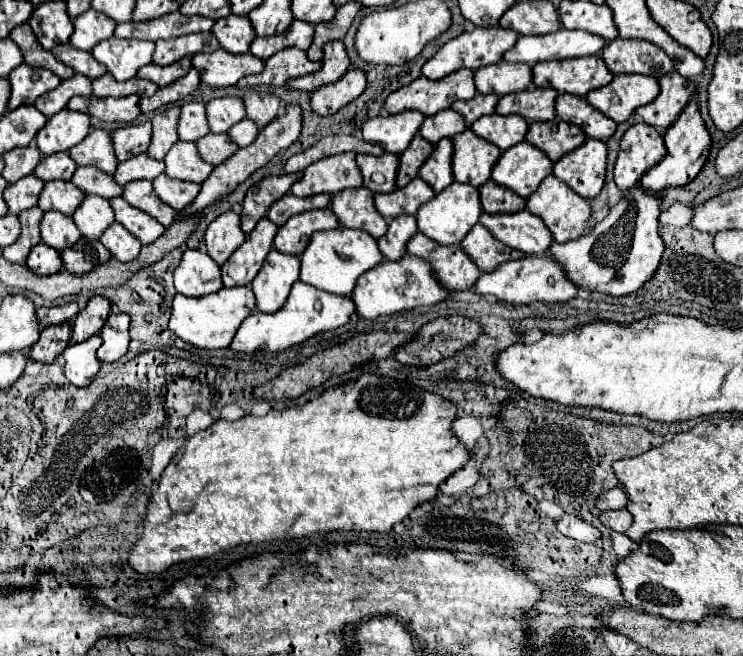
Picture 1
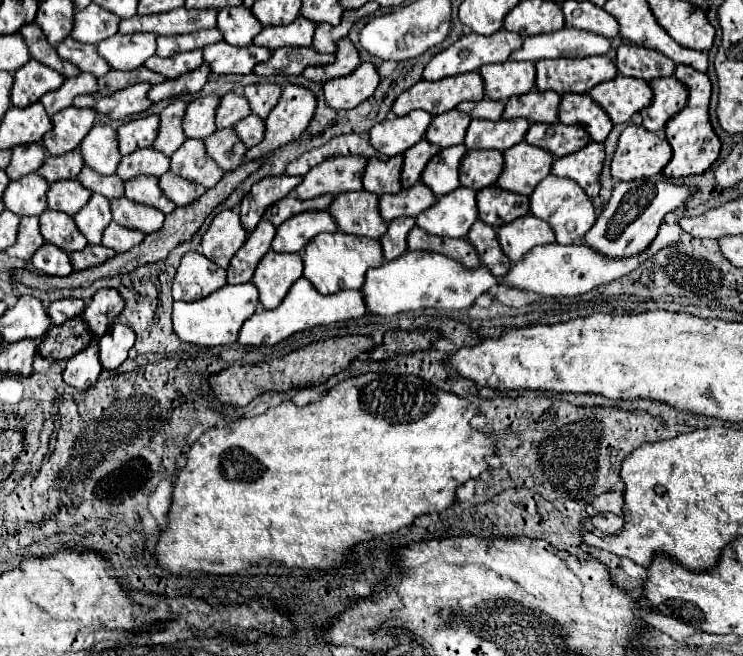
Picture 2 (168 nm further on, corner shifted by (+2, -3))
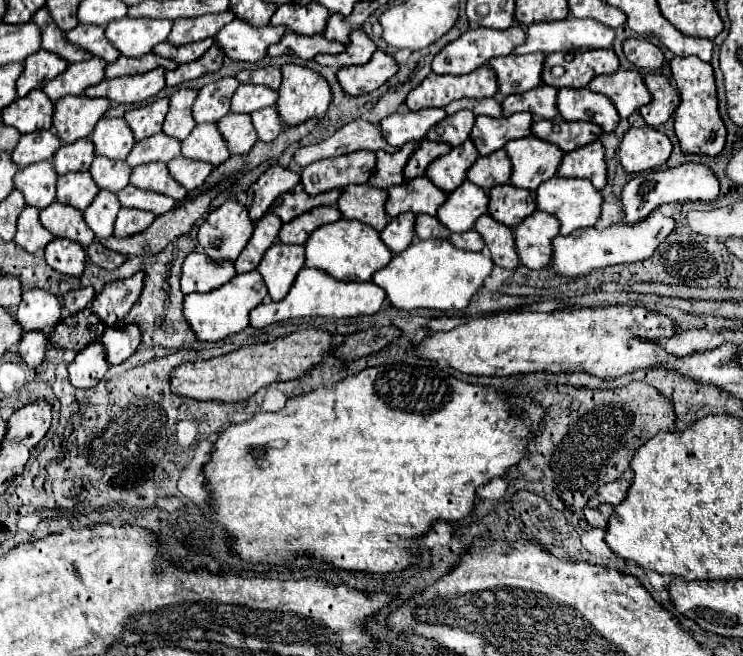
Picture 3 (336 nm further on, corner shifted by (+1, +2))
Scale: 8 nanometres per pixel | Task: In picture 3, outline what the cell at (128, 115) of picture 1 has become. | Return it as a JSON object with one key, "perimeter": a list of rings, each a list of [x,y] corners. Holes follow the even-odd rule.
{"perimeter":[[[156,68],[146,74],[104,80],[84,90],[88,98],[108,98],[116,104],[138,104],[154,98],[164,88],[164,70]]]}

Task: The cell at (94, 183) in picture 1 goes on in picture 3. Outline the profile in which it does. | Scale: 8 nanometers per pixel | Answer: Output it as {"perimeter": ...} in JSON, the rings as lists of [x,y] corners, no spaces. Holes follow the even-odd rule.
{"perimeter":[[[96,156],[92,166],[90,166],[90,174],[92,174],[94,182],[98,184],[98,188],[110,190],[116,194],[128,186],[130,168],[124,162],[104,160],[102,156]]]}

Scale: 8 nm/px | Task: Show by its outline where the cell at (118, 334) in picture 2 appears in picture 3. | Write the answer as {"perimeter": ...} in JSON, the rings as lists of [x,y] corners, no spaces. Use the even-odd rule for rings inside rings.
{"perimeter":[[[126,324],[122,328],[108,328],[100,342],[106,348],[108,364],[120,364],[138,350],[140,330],[134,324]]]}

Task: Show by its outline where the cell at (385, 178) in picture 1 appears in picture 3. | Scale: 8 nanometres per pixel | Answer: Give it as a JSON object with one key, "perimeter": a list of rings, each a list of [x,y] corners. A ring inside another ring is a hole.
{"perimeter":[[[408,142],[396,154],[388,154],[384,150],[376,152],[376,170],[370,176],[368,184],[372,184],[374,188],[386,190],[390,186],[404,182],[402,170],[404,170],[408,158],[412,156],[412,152],[416,150],[416,146],[418,146],[418,142]]]}

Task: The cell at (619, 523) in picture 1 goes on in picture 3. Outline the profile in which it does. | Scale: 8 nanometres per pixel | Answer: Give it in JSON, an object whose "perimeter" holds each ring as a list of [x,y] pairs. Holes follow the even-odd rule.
{"perimeter":[[[602,504],[598,508],[584,508],[584,516],[586,516],[588,524],[594,528],[600,528],[600,530],[606,530],[608,518],[612,514],[614,514],[614,506],[610,506],[610,504]]]}

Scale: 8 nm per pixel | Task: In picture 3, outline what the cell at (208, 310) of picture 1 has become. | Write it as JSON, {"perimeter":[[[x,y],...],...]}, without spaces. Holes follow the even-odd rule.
{"perimeter":[[[248,272],[248,274],[236,274],[228,284],[206,292],[206,294],[186,294],[184,296],[184,318],[198,340],[206,342],[218,342],[230,334],[236,334],[248,326],[248,314],[252,308],[256,308],[264,296],[268,294],[264,280],[260,272]]]}

